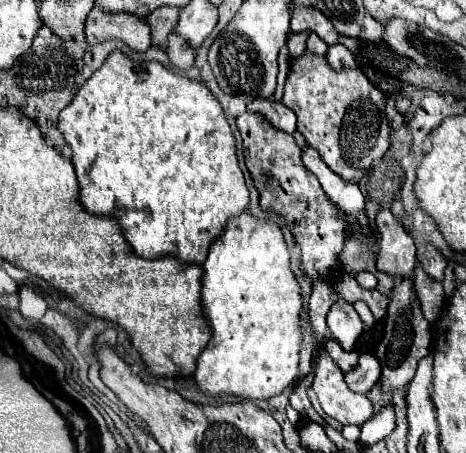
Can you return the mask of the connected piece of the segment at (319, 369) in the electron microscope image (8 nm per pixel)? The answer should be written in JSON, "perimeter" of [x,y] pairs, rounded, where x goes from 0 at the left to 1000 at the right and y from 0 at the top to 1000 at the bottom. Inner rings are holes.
{"perimeter":[[[689,779],[680,806],[676,806],[676,837],[672,837],[672,863],[663,859],[663,876],[667,890],[676,898],[676,907],[697,925],[702,938],[719,943],[723,951],[732,951],[732,938],[758,934],[758,938],[779,938],[796,916],[800,916],[800,890],[788,881],[788,872],[775,868],[758,868],[745,850],[740,850],[740,823],[732,823],[732,815],[723,815],[723,801],[715,801],[715,792],[702,779]],[[693,898],[693,903],[689,903]],[[715,921],[715,925],[710,925]],[[727,929],[727,934],[723,934]]]}

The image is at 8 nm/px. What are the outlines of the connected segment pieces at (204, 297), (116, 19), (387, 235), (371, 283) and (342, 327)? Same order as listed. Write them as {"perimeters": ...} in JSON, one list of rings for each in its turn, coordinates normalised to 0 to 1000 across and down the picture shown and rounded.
{"perimeters":[[[[521,466],[509,479],[496,479],[491,492],[483,497],[479,514],[457,532],[457,541],[448,545],[448,563],[436,581],[440,607],[436,607],[436,647],[431,647],[431,664],[436,664],[436,691],[444,695],[453,722],[457,722],[457,748],[448,753],[448,762],[436,770],[436,779],[423,792],[423,819],[414,823],[427,859],[444,872],[474,872],[474,868],[500,868],[500,872],[517,872],[517,876],[539,876],[539,881],[577,881],[586,872],[599,872],[616,850],[624,850],[629,841],[637,841],[642,832],[642,766],[655,740],[655,713],[646,704],[650,691],[650,656],[646,656],[646,638],[642,625],[624,598],[624,567],[620,567],[620,550],[612,536],[612,523],[603,514],[603,497],[582,488],[582,483],[552,483],[547,475],[539,475],[534,466]]],[[[208,11],[187,38],[182,77],[195,99],[234,82],[273,95],[285,113],[315,113],[324,99],[324,64],[315,38],[285,38],[285,29],[225,29]]],[[[835,461],[809,470],[809,594],[843,611],[878,611],[895,581],[895,545],[861,483]]],[[[770,598],[766,607],[762,607],[762,616],[766,616],[766,625],[785,638],[807,638],[809,616],[805,616],[805,607],[800,603],[792,603],[792,598]]],[[[727,660],[715,669],[706,695],[702,695],[702,717],[710,726],[710,744],[740,770],[758,770],[766,744],[779,731],[779,709],[758,682],[758,673],[740,660]]]]}

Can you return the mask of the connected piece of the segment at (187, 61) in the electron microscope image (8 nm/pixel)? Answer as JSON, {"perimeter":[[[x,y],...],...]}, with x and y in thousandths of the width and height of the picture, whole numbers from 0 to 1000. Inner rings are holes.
{"perimeter":[[[380,68],[363,73],[358,117],[363,117],[367,139],[376,148],[384,148],[384,152],[406,152],[414,143],[414,135],[418,135],[418,108],[393,82],[384,82]]]}

